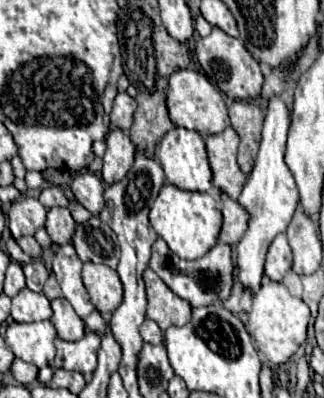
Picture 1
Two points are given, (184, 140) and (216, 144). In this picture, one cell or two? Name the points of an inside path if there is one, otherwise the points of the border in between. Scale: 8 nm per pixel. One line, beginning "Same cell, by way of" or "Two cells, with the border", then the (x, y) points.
Two cells, with the border (205, 138), (208, 159), (210, 162), (210, 167), (212, 168), (212, 183), (214, 191)

